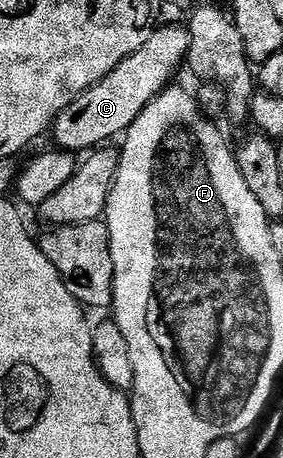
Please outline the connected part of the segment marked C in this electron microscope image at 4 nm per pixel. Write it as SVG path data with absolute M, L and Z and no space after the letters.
M182 25L163 26L152 29L150 36L109 76L78 94L70 104L56 116L53 123L54 145L68 152L91 152L102 147L110 138L126 135L128 128L141 116L153 99L162 90L172 85L175 73L186 63L189 52L189 36Z

